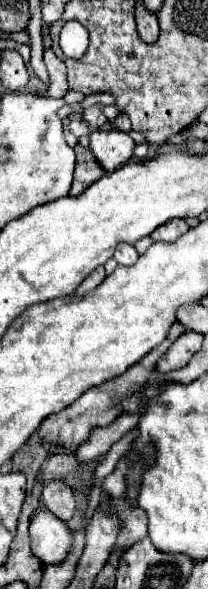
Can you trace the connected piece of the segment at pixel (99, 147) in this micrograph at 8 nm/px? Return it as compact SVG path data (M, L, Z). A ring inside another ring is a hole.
M93 130L89 138L91 138L91 146L89 146L91 152L107 172L113 172L115 168L127 164L133 158L135 142L129 134Z

